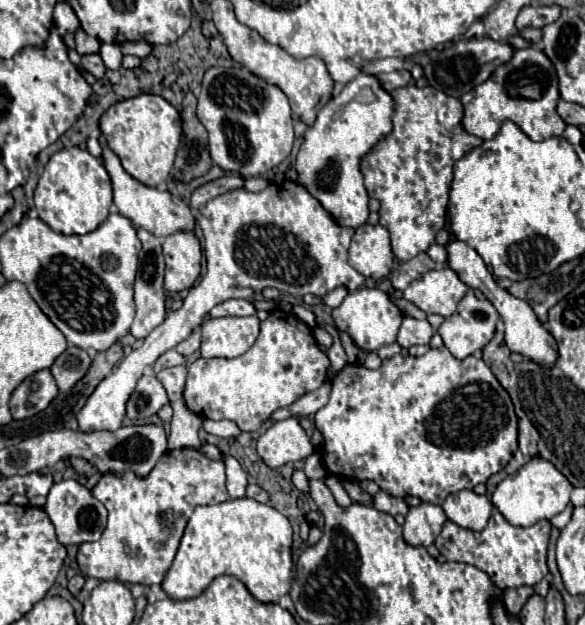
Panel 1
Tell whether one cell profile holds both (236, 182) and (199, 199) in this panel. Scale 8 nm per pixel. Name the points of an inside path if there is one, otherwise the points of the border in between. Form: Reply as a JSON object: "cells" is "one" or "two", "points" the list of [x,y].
{"cells":"one","points":[[214,184]]}

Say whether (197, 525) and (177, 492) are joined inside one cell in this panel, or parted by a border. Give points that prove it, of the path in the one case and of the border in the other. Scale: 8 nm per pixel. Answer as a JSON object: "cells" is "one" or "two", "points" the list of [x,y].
{"cells":"two","points":[[161,584],[168,569],[170,569],[174,562],[185,526],[188,519],[192,516],[194,509],[199,506],[223,503],[228,501],[229,498]]}

